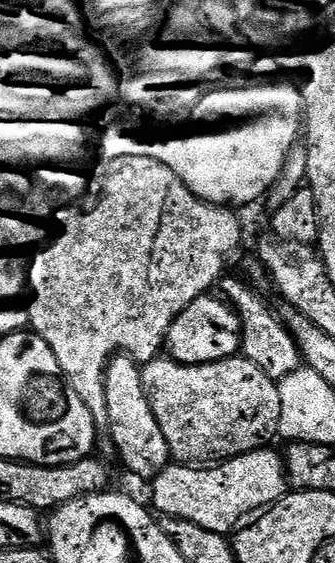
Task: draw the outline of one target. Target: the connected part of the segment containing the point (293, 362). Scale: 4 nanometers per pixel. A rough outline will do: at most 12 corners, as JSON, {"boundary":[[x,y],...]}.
{"boundary":[[225,276],[219,296],[240,320],[242,356],[279,383],[300,349],[247,280]]}

